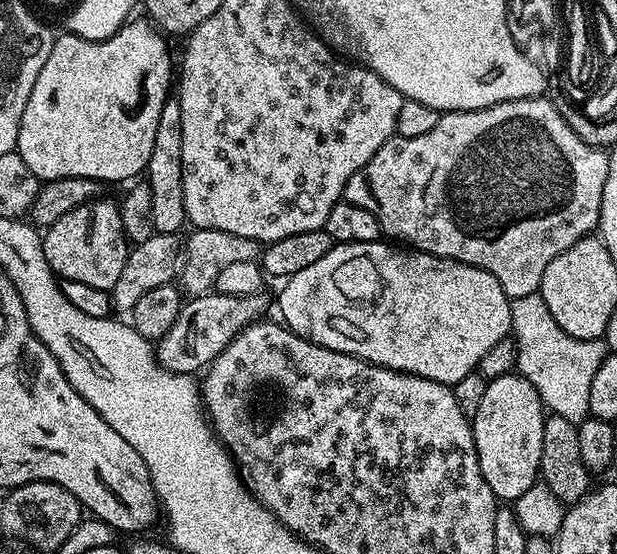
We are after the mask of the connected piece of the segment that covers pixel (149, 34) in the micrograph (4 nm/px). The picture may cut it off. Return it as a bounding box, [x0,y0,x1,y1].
[17,21,173,184]

